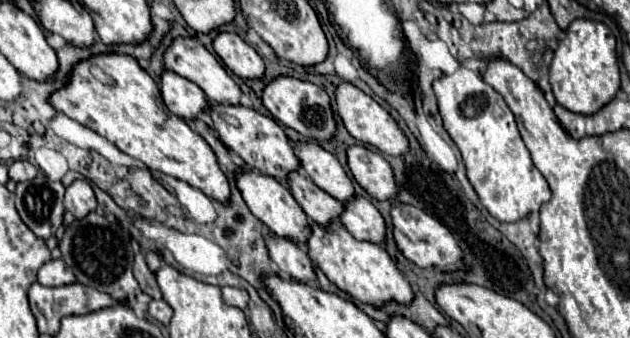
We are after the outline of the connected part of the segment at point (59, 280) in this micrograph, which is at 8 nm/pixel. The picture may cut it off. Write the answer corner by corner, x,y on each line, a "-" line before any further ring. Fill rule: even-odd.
49,260
39,270
37,282
43,284
43,286
65,286
65,284
76,282
76,277
63,260

